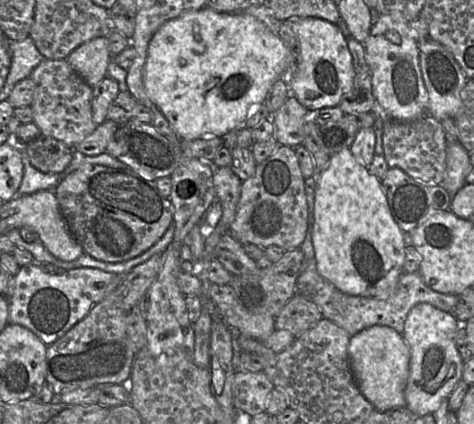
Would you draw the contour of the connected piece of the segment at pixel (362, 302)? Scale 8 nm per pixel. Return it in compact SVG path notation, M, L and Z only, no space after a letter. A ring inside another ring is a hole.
M315 173L313 176L305 179L308 218L306 236L303 243L300 245L300 249L304 253L304 264L302 266L302 272L297 279L298 293L313 301L322 312L323 318L334 322L336 325L346 330L351 337L361 330L373 325L389 326L402 334L409 311L418 303L430 303L454 315L454 308L458 301L458 295L444 294L432 290L424 283L419 272L408 273L404 271L399 278L395 291L386 299L345 294L319 274L312 242L317 176L318 174Z

